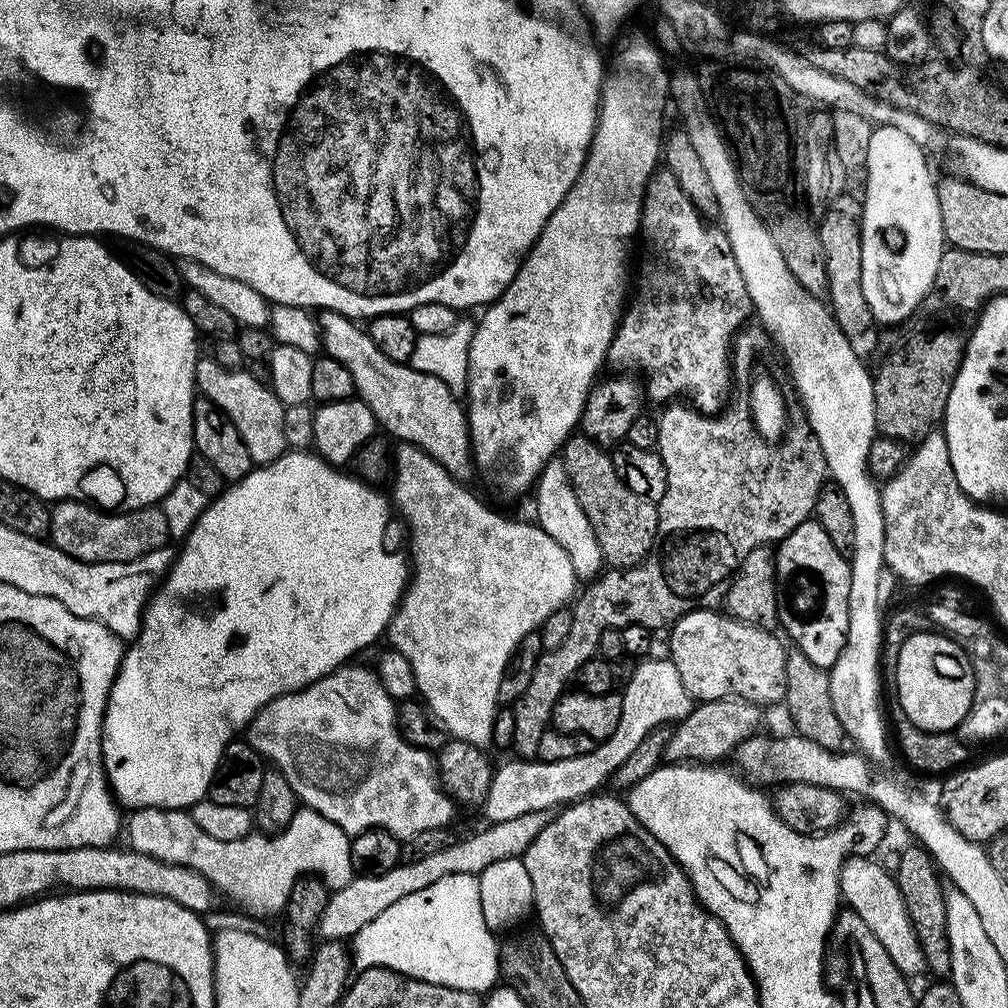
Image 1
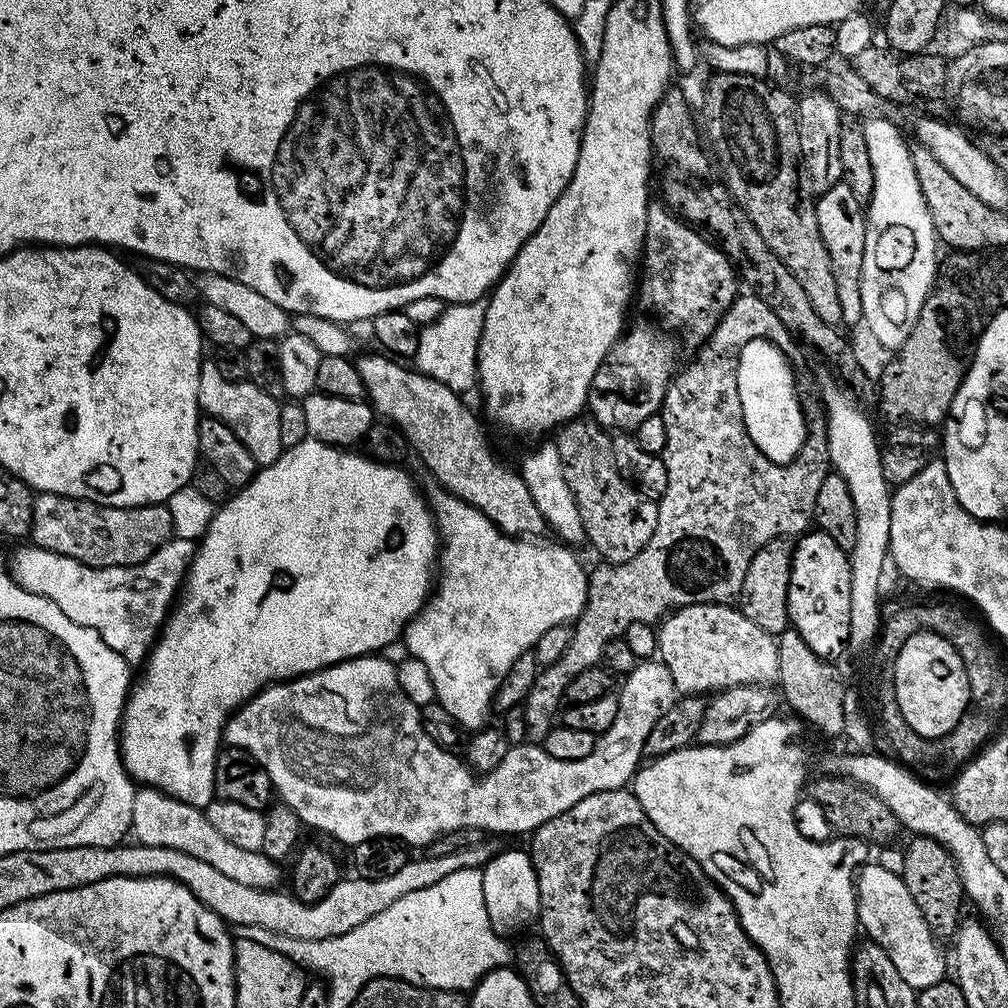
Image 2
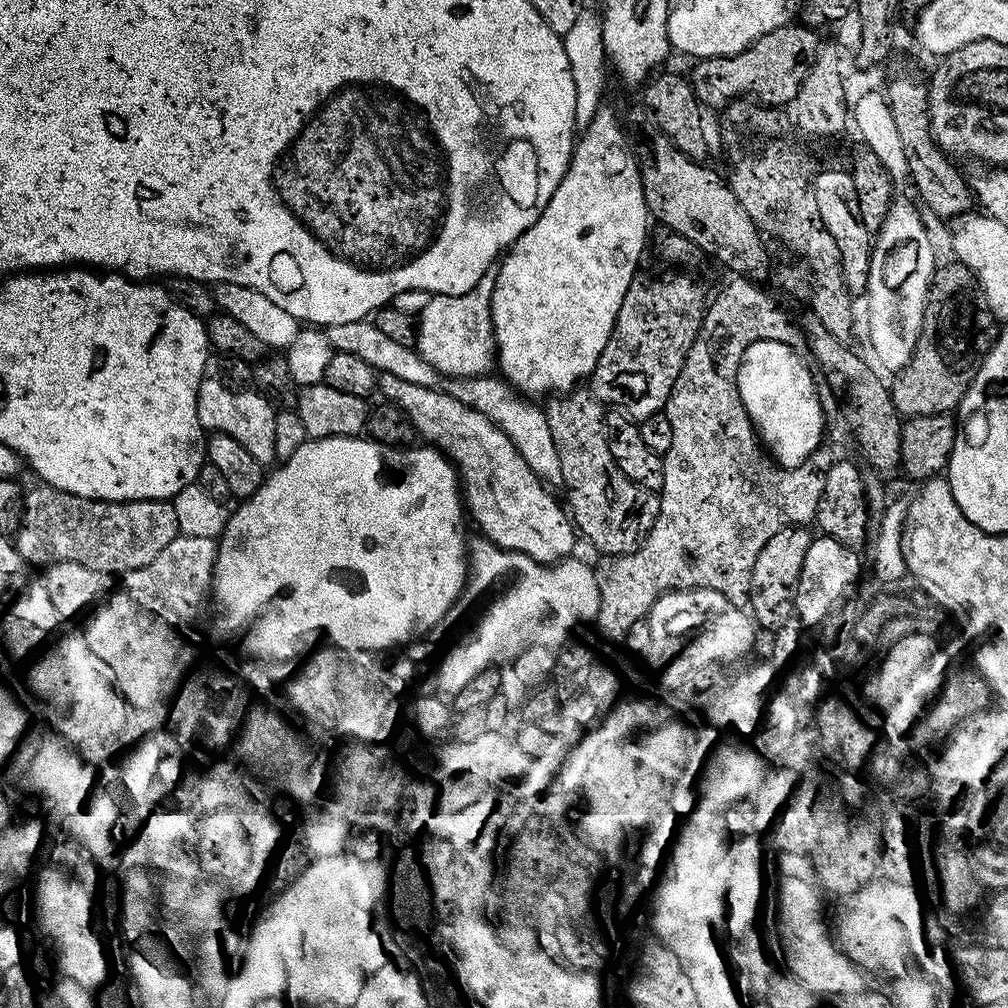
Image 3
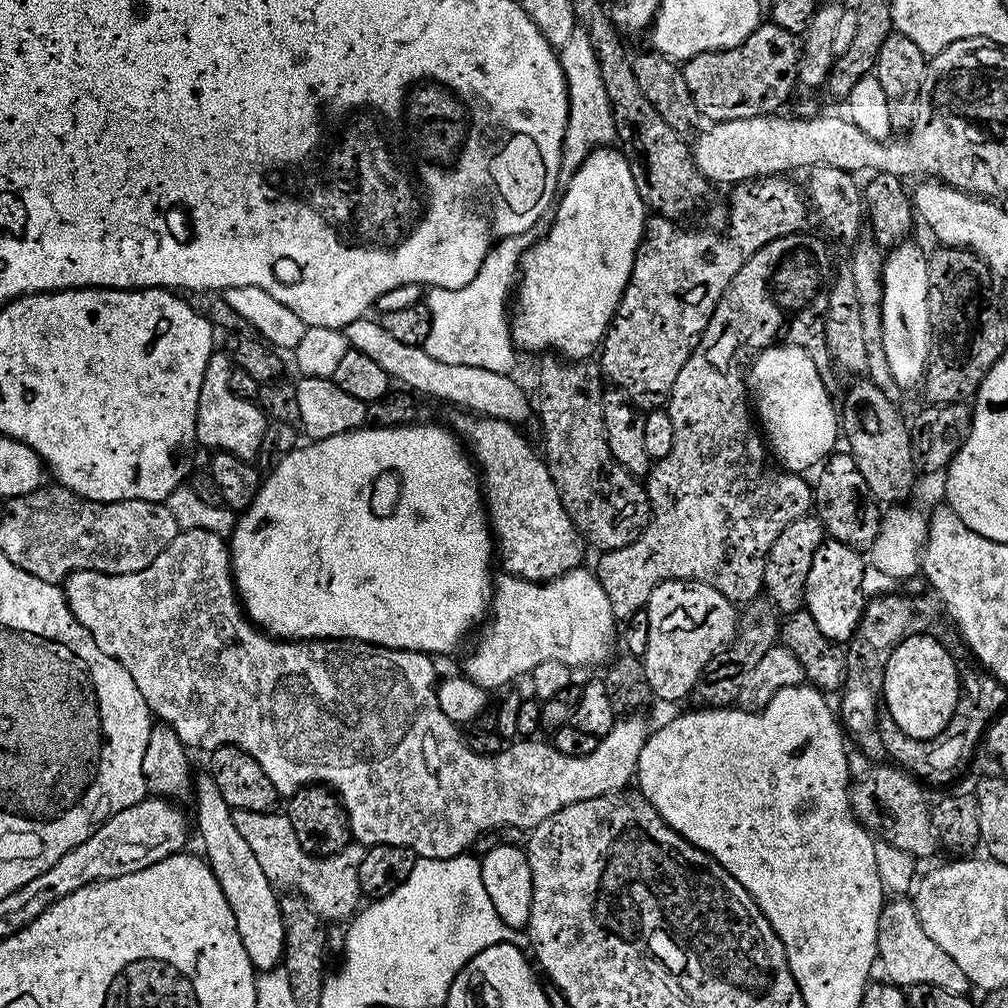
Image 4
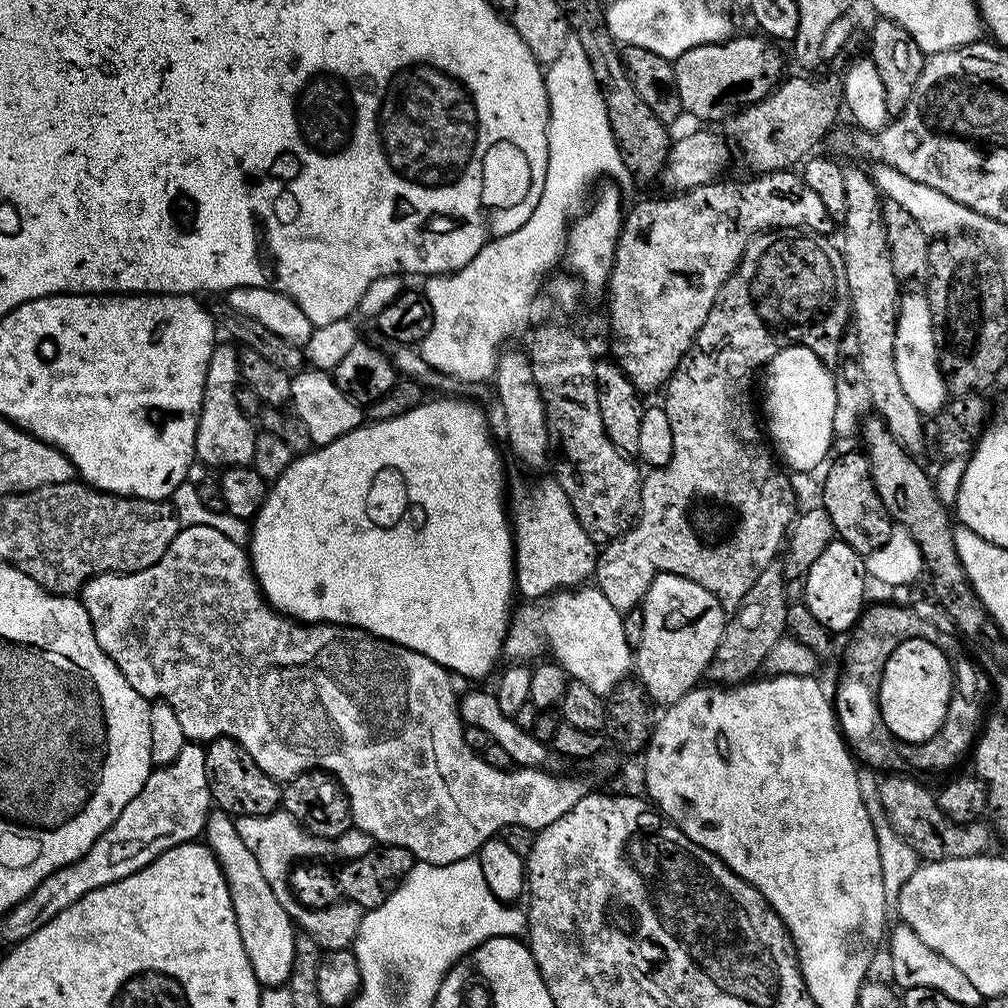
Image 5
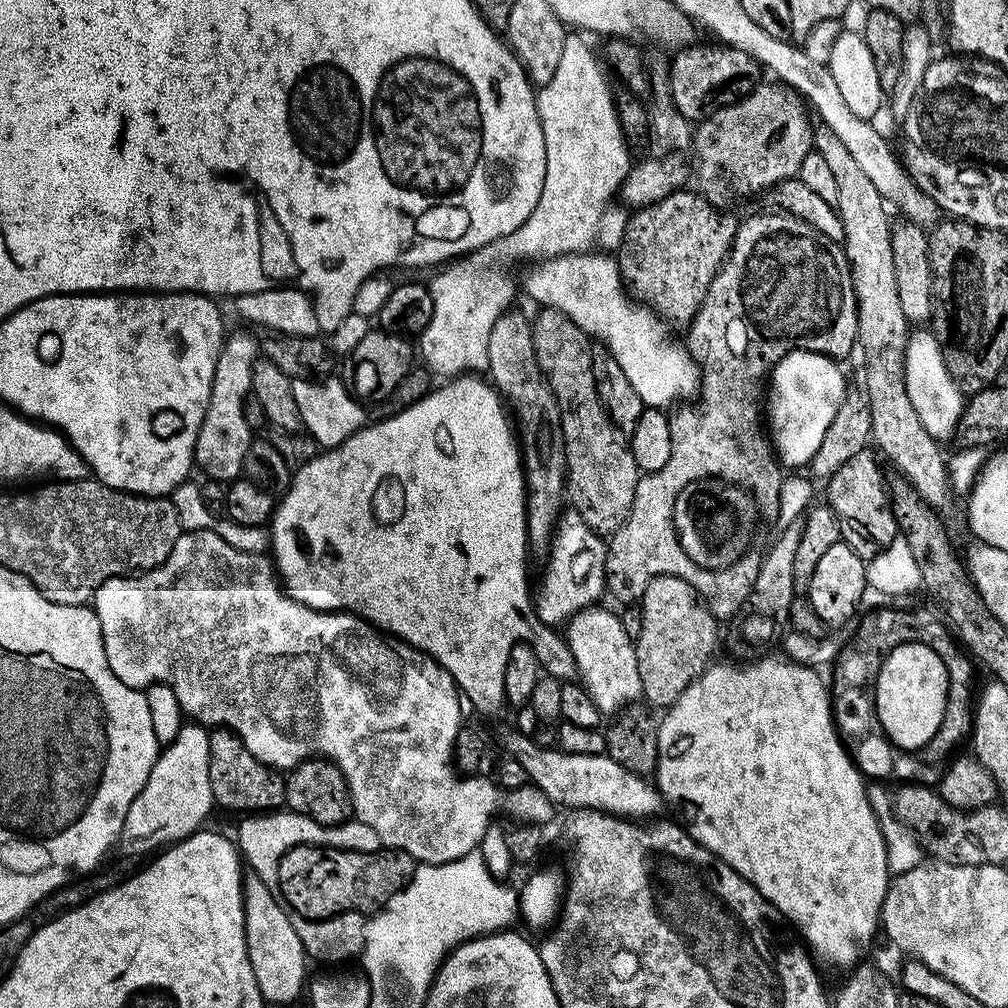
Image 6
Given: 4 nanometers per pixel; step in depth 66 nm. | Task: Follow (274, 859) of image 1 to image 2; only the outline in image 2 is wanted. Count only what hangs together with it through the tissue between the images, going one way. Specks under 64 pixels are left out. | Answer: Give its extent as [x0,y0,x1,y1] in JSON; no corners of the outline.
[130,786,281,889]

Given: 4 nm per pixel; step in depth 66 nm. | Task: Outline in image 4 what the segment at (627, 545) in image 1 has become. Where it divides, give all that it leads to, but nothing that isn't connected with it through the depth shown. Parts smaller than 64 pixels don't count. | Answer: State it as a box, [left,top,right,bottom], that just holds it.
[538,354,654,552]

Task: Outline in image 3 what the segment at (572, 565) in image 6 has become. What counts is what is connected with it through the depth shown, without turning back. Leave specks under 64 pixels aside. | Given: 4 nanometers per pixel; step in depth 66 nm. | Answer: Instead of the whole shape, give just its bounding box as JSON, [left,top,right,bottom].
[378,373,578,564]

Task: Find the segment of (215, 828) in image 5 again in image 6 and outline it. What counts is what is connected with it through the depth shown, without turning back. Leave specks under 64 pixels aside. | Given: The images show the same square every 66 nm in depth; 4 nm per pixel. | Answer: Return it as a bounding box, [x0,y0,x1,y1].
[244,873,309,1004]

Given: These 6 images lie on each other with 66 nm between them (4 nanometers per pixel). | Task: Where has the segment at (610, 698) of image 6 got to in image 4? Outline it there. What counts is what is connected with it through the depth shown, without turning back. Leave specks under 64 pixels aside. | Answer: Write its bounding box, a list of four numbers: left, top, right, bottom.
[464,566,618,692]

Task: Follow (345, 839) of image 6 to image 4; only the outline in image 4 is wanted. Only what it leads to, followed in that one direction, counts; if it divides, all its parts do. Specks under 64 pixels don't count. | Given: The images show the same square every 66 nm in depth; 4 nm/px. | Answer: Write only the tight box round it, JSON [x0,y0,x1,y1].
[232,810,365,914]

